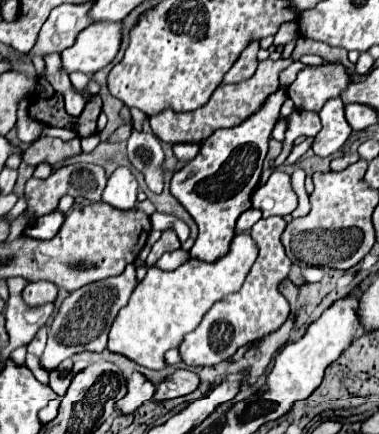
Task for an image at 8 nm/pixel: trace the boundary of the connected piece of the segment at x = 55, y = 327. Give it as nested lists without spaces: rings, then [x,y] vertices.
[[[130,263],[126,265],[122,275],[116,277],[108,277],[104,281],[96,281],[92,285],[84,285],[76,291],[72,291],[62,307],[58,309],[58,315],[50,327],[48,333],[48,345],[40,357],[42,367],[52,371],[56,369],[64,359],[68,359],[70,355],[78,353],[78,351],[104,351],[106,349],[106,341],[108,341],[108,329],[114,321],[114,317],[118,315],[118,311],[128,303],[130,293],[134,291],[138,279],[136,279],[136,265]]]

